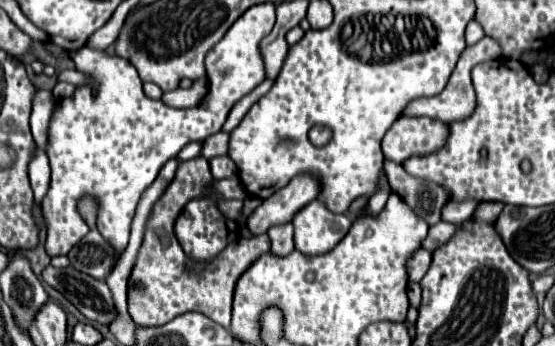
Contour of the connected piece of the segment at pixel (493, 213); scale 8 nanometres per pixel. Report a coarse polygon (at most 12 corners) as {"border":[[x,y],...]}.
{"border":[[480,203],[474,219],[494,223],[504,209],[504,203]]}

